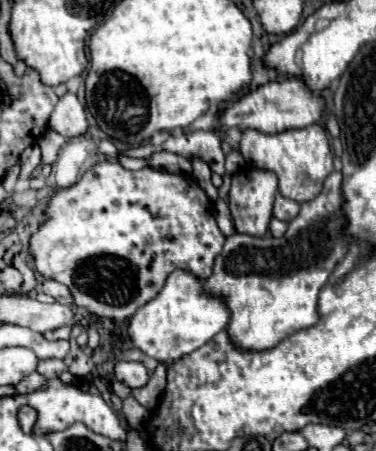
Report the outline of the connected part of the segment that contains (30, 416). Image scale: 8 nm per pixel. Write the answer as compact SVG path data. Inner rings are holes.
M24 407L24 411L20 411L20 427L24 427L24 431L32 431L32 423L36 423L36 411L32 411L32 407Z

